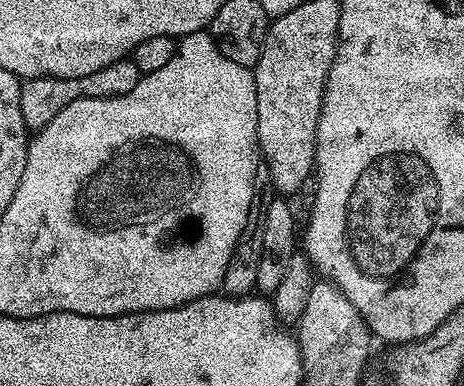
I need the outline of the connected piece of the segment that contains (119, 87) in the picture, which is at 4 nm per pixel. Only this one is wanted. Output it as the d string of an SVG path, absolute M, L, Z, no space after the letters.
M130 59L110 63L110 67L102 67L102 71L94 71L94 75L82 75L78 79L62 79L61 77L29 77L20 83L20 110L24 126L30 131L39 131L70 103L80 97L116 97L119 93L134 91L142 74Z

